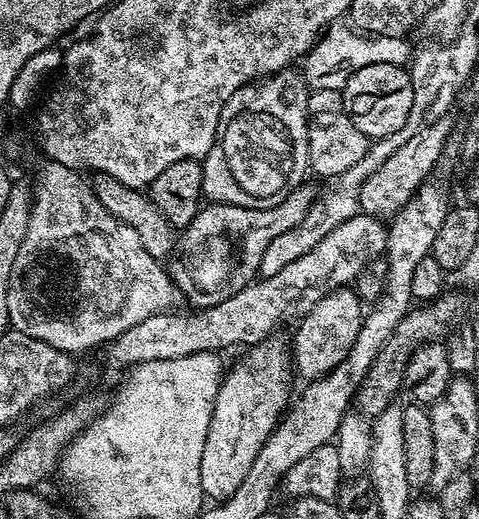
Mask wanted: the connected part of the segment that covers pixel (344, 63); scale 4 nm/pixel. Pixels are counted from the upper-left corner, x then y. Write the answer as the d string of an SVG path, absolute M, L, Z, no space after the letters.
M346 23L330 25L314 42L304 58L304 76L307 86L315 89L345 89L348 79L362 65L388 63L389 65L405 66L411 60L412 48L406 37L376 37L363 35L359 30Z

